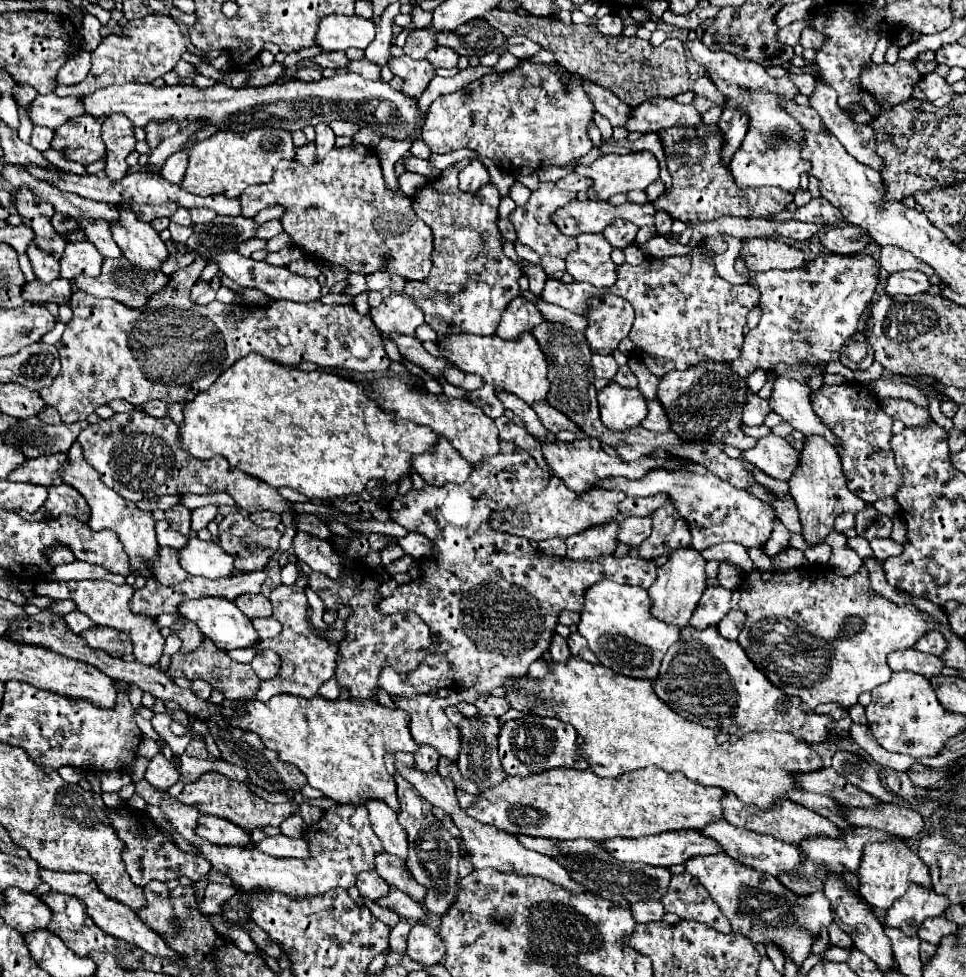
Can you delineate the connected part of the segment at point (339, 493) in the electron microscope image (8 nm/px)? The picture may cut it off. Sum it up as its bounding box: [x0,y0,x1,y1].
[180,355,438,499]

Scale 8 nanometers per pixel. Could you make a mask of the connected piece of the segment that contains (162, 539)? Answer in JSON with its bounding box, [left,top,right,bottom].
[156,521,188,551]

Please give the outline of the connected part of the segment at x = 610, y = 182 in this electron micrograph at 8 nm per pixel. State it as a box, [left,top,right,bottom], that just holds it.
[576,151,660,201]

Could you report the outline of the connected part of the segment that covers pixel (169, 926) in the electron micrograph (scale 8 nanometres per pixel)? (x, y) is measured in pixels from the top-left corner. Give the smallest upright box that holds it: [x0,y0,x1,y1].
[138,883,176,933]

